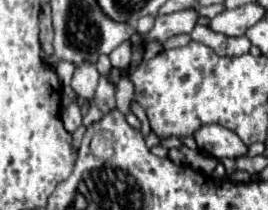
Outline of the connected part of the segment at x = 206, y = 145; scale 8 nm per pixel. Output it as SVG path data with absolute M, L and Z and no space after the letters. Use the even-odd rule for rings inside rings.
M204 125L194 133L194 139L200 151L216 159L222 157L238 159L238 157L246 157L248 153L248 145L244 145L244 141L236 133L232 133L222 125Z

